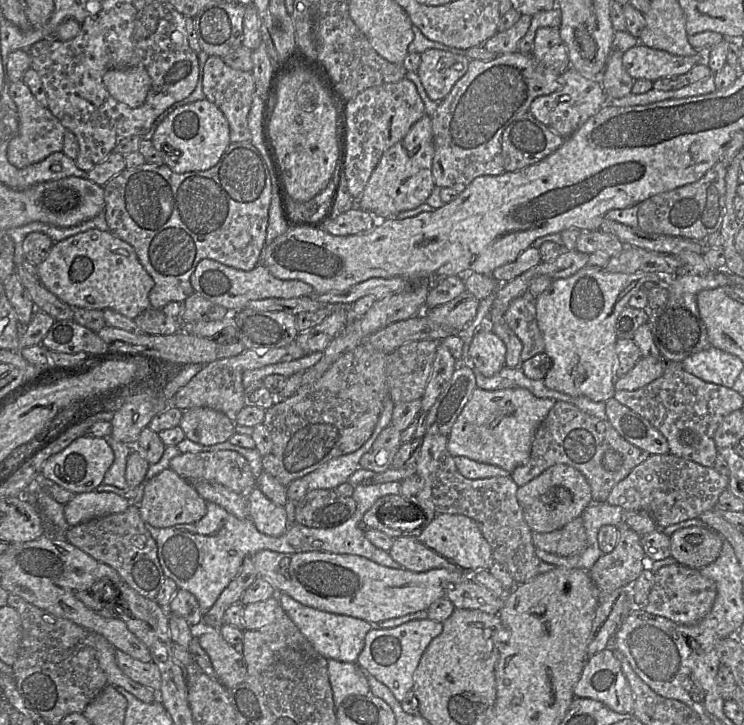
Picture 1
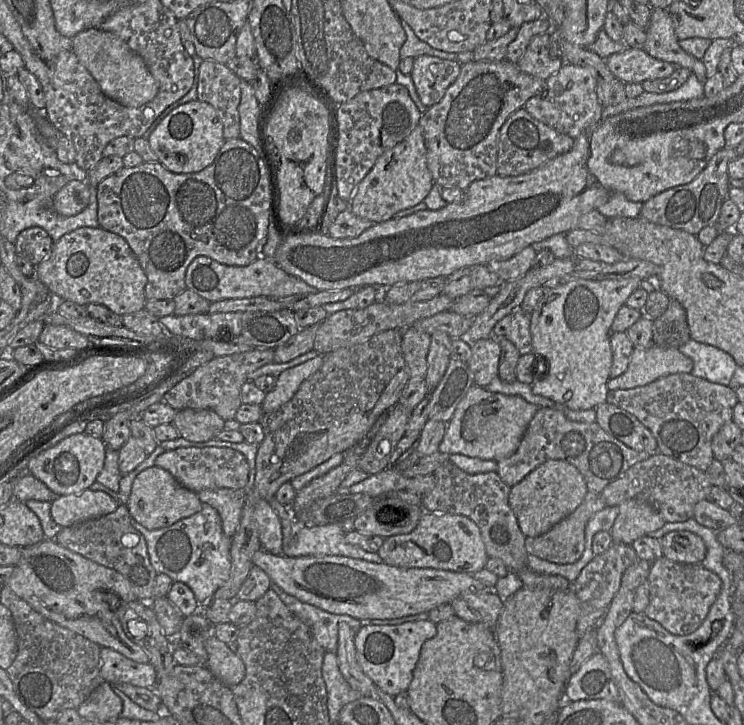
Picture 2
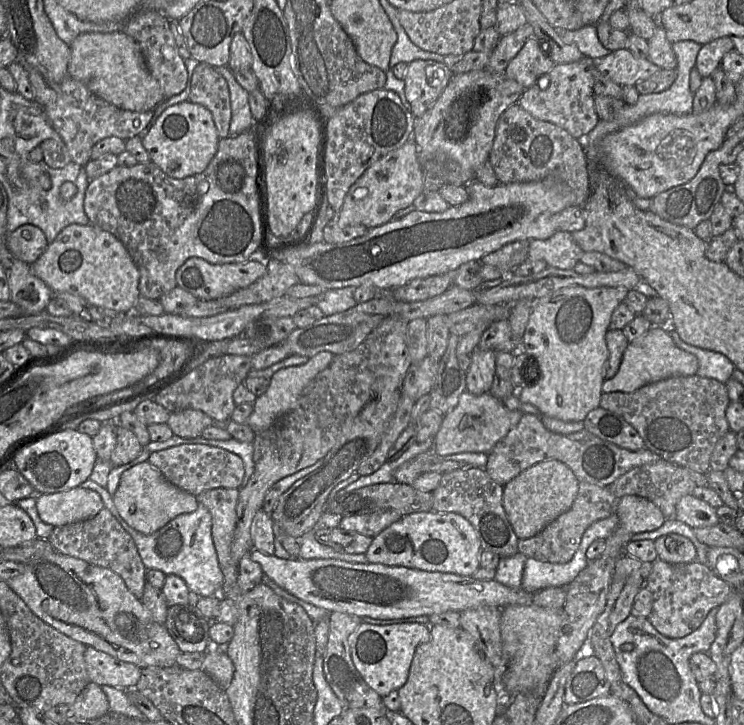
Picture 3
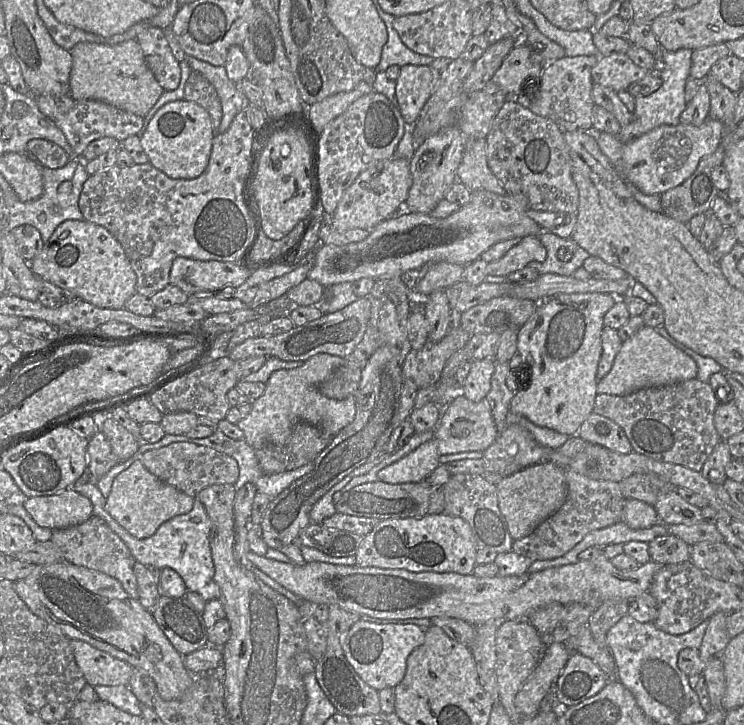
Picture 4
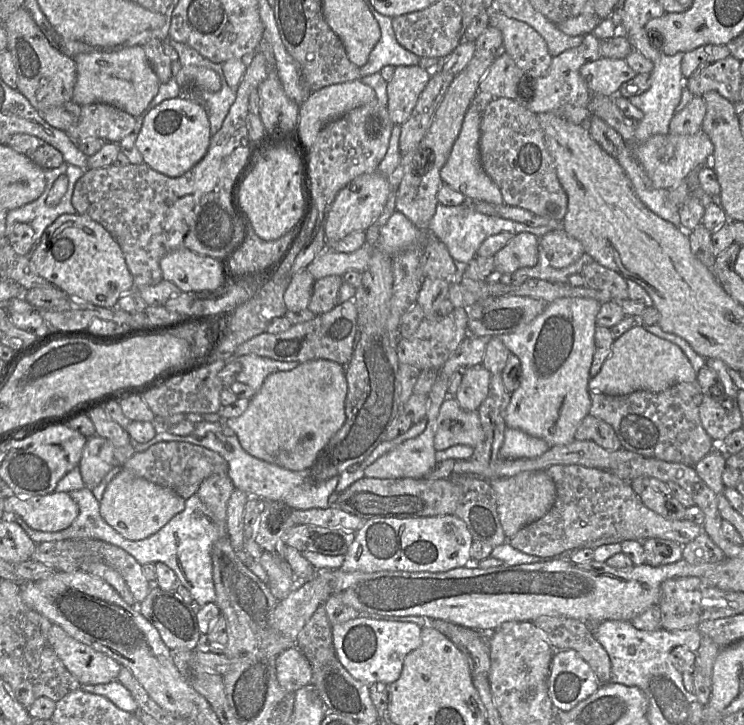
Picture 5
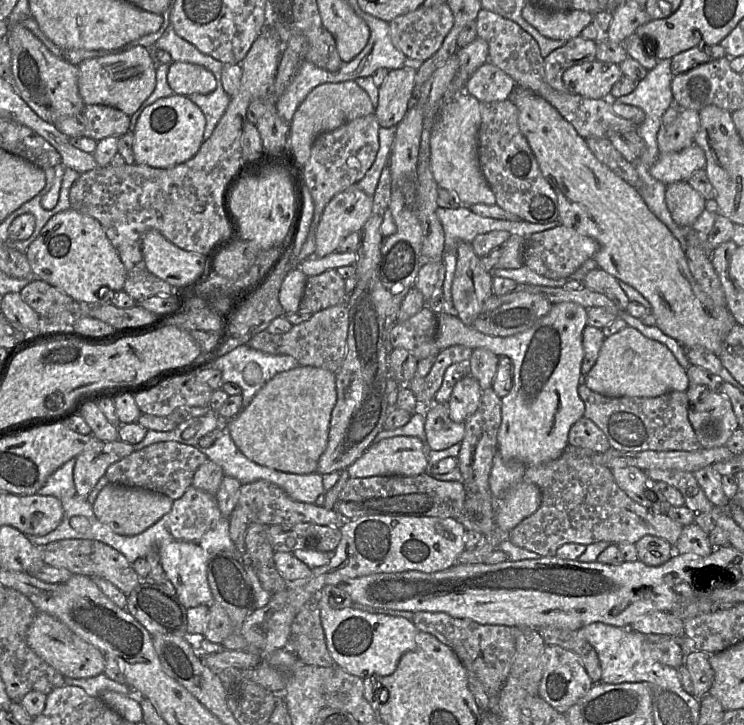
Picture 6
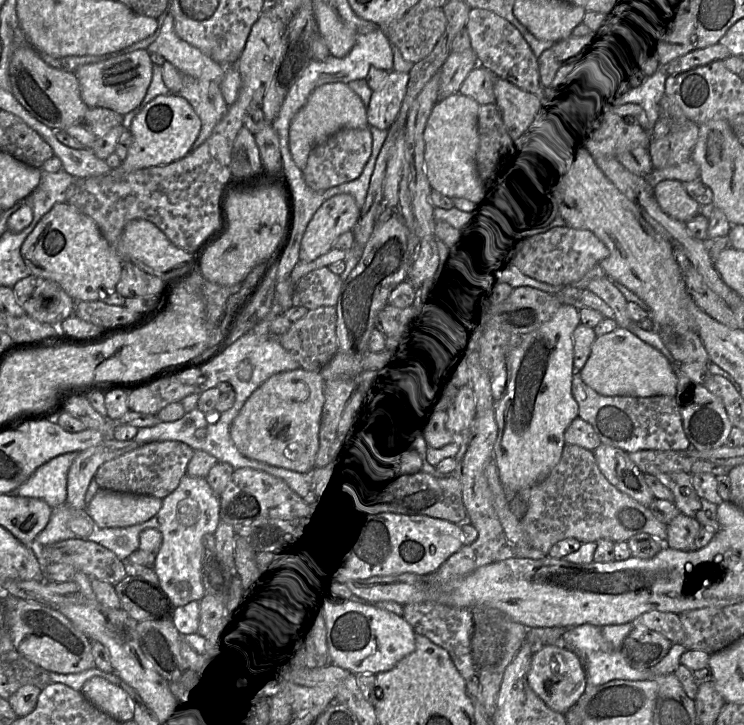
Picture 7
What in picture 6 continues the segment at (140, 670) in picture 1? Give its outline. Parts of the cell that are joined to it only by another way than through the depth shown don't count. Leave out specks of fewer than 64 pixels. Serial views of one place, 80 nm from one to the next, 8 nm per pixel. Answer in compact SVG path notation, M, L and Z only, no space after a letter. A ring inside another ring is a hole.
M36 614L27 632L27 644L40 658L65 677L90 678L104 672L105 654L50 614Z

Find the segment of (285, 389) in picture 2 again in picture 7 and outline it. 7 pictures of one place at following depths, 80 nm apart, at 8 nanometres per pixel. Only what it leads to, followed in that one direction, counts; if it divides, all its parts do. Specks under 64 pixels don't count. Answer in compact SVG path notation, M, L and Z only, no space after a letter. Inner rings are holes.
M303 368L272 375L246 401L230 426L230 436L248 458L305 473L315 467L325 402L325 380L318 371Z

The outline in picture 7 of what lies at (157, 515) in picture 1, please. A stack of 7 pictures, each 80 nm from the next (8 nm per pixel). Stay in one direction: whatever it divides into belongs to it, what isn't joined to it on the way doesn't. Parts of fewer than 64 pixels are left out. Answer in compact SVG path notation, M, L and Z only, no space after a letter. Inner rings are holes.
M100 488L87 506L101 528L123 528L146 522L157 515L163 499Z

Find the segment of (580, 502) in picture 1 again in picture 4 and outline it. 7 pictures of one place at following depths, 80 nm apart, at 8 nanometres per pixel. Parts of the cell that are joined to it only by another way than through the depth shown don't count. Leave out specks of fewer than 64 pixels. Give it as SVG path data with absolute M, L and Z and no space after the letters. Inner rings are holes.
M553 462L529 466L496 484L499 509L511 537L516 540L531 534L535 528L561 508L567 498L564 468Z

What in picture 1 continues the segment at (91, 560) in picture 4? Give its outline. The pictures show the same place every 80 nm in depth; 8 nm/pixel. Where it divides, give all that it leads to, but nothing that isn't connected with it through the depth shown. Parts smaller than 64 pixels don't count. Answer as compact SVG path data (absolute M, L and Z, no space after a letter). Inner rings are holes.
M131 504L122 513L109 514L103 517L94 518L70 527L63 536L72 545L83 550L96 560L113 567L131 588L146 598L155 600L161 586L167 578L158 558L157 543L151 533L147 530L146 523L140 515L138 505Z

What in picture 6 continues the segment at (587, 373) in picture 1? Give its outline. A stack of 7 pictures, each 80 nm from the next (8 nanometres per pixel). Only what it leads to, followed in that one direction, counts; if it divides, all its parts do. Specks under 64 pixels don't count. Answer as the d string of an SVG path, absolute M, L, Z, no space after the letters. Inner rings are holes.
M573 302L552 303L547 315L530 329L507 337L497 337L478 332L466 326L454 315L437 314L436 345L440 350L454 345L472 349L484 348L497 356L507 356L513 363L513 386L508 395L501 398L502 421L497 434L497 446L503 461L519 461L526 466L538 466L558 459L568 444L572 425L584 417L585 404L578 394L578 386L584 382L581 366L584 358L583 330L587 326L587 309Z

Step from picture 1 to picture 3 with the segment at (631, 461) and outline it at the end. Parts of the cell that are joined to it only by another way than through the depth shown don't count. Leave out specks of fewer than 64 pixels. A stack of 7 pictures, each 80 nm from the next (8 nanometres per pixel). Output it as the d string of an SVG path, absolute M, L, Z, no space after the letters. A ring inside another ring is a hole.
M524 414L518 424L494 445L487 456L486 473L503 486L531 466L548 460L566 464L579 481L609 486L629 470L653 464L661 459L647 449L623 449L585 429L567 435L552 432L545 427L540 417L531 414Z

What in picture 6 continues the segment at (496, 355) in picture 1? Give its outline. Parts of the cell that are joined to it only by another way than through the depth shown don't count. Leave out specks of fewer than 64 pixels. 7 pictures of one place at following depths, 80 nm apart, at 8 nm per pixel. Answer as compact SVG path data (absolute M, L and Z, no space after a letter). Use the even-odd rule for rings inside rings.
M470 374L456 383L447 402L449 417L456 423L465 423L477 411L482 389Z

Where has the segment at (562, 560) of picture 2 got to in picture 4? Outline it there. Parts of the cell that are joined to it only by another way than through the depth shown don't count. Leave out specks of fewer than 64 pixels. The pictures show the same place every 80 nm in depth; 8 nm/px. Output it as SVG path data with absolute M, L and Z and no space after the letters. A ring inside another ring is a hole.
M564 468L564 472L567 483L567 498L564 504L531 534L513 541L513 551L532 561L561 557L580 543L589 532L622 521L626 498L618 482L594 480L569 468Z

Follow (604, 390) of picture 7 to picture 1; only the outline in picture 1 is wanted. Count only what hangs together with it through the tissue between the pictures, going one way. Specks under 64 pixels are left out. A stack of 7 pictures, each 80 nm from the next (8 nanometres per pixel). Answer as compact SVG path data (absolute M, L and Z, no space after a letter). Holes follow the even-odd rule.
M641 357L635 366L614 383L616 391L634 391L656 380L667 368L668 361Z

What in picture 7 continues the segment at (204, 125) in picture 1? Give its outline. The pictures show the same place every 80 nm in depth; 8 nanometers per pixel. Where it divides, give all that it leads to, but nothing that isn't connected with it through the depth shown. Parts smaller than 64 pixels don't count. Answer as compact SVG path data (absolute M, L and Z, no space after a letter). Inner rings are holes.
M177 94L157 96L133 119L129 128L133 142L128 156L118 168L112 169L108 174L121 177L140 169L166 166L186 157L191 152L201 127L200 117L185 98Z

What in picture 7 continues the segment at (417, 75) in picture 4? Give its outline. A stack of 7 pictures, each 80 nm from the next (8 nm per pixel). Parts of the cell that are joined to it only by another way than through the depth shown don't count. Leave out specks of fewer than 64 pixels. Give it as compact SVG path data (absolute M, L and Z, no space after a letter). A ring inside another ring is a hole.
M391 70L379 90L372 94L367 107L369 127L389 130L395 122L407 92L409 73Z

